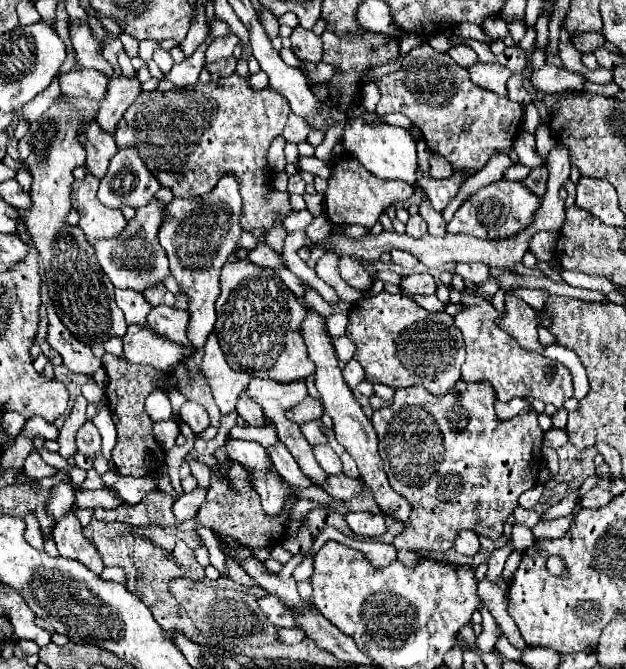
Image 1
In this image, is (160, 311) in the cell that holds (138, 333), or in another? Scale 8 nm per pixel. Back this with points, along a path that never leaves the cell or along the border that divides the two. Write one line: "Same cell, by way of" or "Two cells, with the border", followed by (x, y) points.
Two cells, with the border (146, 323), (150, 329), (155, 330), (163, 338), (176, 342), (178, 345), (183, 345), (194, 353)

